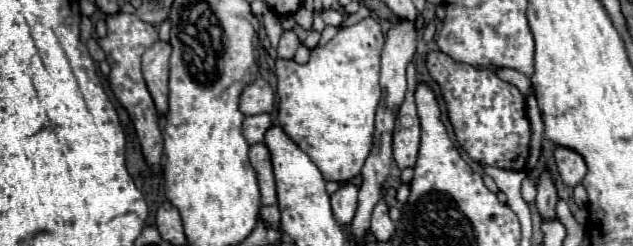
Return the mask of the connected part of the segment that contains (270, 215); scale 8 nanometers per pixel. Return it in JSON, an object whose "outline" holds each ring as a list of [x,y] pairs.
{"outline":[[[263,206],[263,208],[261,208],[261,218],[263,218],[269,226],[279,228],[279,210],[277,210],[277,206],[275,206],[275,208]]]}

